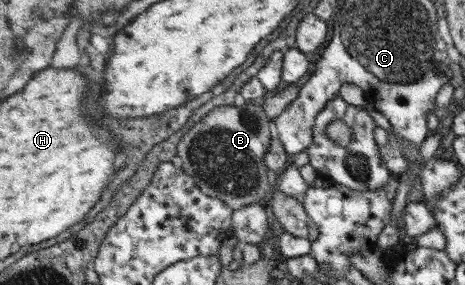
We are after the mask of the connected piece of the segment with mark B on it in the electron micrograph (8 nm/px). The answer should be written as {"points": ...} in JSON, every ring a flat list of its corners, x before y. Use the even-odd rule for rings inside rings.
{"points":[[246,102,239,107,210,107,200,122,180,139,177,156,182,160,182,168,194,176,198,186,207,195,222,199,234,211,257,204,261,199,269,199,272,213,285,231,295,237,307,238,310,215,304,202,269,185,266,154,276,133,274,124,274,119,269,119,260,105]]}

